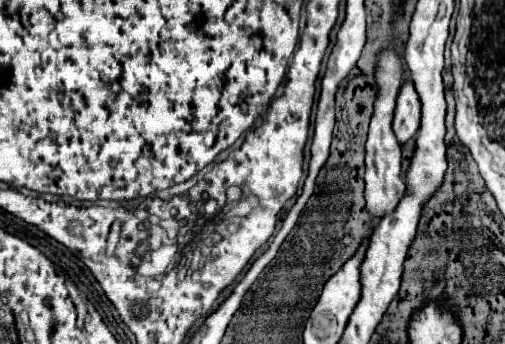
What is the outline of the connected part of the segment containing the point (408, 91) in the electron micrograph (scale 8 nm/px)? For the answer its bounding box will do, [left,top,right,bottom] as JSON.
[393,79,421,143]

